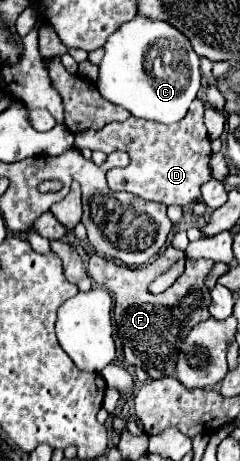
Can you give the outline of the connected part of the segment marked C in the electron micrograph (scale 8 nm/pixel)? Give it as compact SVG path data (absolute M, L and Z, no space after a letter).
M137 16L121 24L105 42L105 54L99 62L97 90L111 104L123 106L137 118L157 120L165 124L185 118L189 104L201 86L199 56L189 46L189 40L169 22L151 22Z

